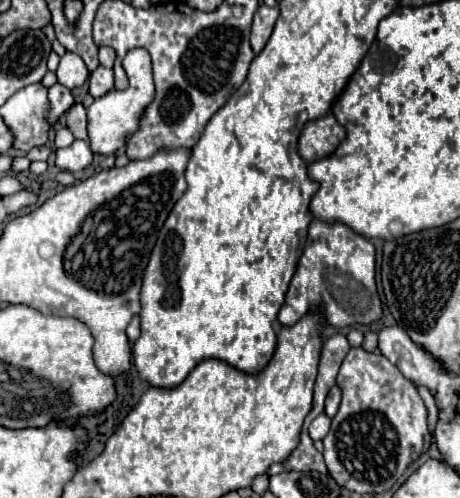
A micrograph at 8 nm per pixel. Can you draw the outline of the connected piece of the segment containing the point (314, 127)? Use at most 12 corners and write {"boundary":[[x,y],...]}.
{"boundary":[[334,114],[308,120],[298,136],[298,154],[314,162],[344,140]]}

